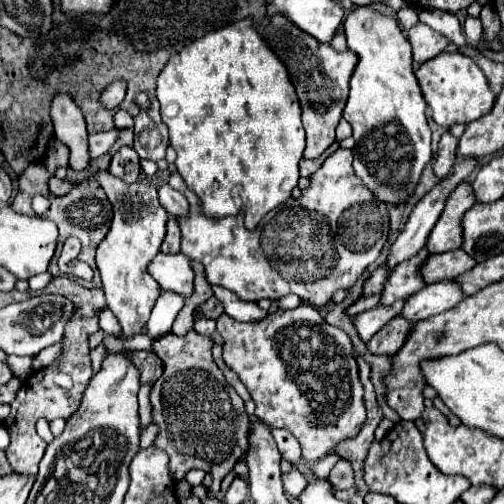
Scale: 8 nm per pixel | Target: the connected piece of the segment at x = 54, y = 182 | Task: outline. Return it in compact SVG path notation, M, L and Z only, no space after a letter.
M50 177L50 181L48 181L48 187L50 187L50 193L52 195L66 195L70 189L72 189L72 185L68 183L68 181L62 181L62 179L58 179L58 177Z

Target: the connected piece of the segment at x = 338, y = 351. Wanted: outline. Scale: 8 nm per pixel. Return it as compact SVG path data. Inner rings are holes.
M302 303L292 311L272 311L266 319L254 323L240 323L224 313L216 323L218 333L224 339L224 363L238 373L240 381L250 391L256 403L256 417L268 421L272 427L288 429L300 441L302 457L306 461L318 461L332 453L340 441L360 431L366 421L366 407L358 365L352 357L352 343L348 341L348 335L328 325L312 305Z

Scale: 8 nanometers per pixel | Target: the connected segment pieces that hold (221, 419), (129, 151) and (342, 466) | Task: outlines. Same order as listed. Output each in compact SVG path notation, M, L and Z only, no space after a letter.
M188 331L184 337L168 333L156 339L154 353L164 361L164 373L154 383L150 401L152 421L160 425L154 445L168 453L172 477L178 481L190 469L202 469L214 477L210 491L218 493L222 477L232 469L230 465L248 449L252 421L244 411L244 401L214 363L212 347L214 341L196 331Z
M120 147L110 161L110 173L118 179L122 179L124 183L136 183L142 175L140 169L140 157L134 153L132 147Z
M340 459L334 465L334 469L330 471L328 479L330 479L330 483L332 483L334 489L350 489L354 485L354 471L352 471L350 461Z

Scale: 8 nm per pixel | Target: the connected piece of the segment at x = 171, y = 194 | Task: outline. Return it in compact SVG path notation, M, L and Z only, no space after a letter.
M162 185L162 187L158 189L158 193L160 193L160 203L162 203L162 207L164 207L170 215L174 215L176 219L188 217L190 205L188 205L188 199L186 199L182 193L174 191L170 185Z

